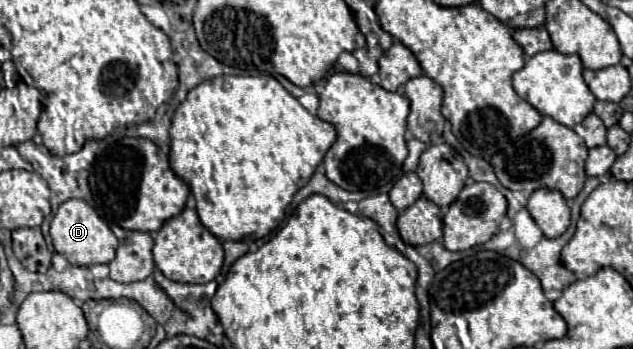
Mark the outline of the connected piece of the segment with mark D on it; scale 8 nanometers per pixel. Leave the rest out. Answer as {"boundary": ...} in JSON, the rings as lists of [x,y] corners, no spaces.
{"boundary":[[[69,199],[59,205],[53,221],[51,221],[51,239],[57,253],[65,255],[71,265],[95,265],[109,263],[117,251],[117,239],[109,225],[97,215],[97,211],[81,199]]]}

